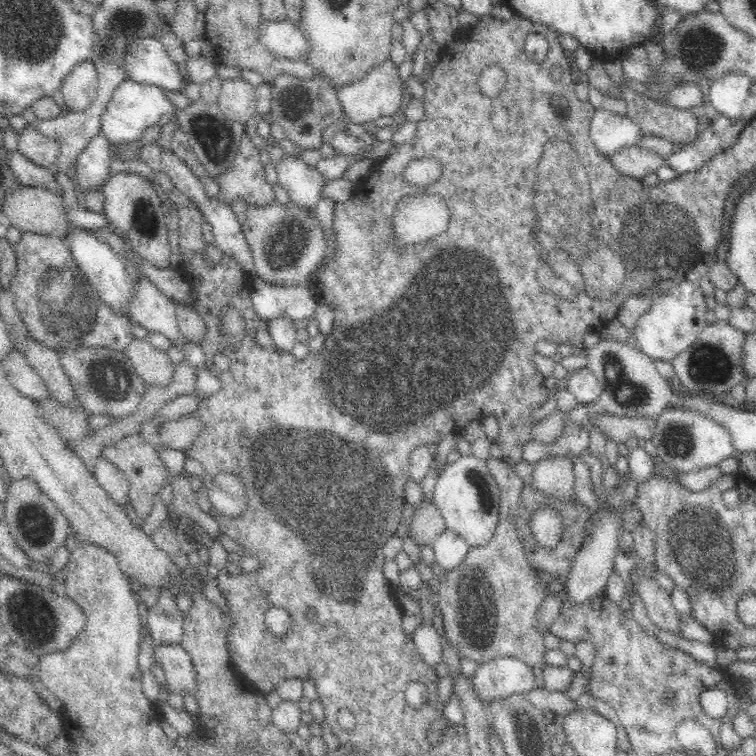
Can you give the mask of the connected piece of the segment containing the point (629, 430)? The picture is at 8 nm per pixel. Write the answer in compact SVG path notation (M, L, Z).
M600 414L592 418L592 425L597 424L603 430L604 436L610 436L617 444L625 443L630 438L638 440L653 440L657 419L648 415L628 416Z

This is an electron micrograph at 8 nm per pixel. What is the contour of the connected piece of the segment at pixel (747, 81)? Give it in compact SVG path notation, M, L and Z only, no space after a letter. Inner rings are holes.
M730 71L709 83L709 101L718 113L734 121L751 102L749 88L753 80L743 72Z

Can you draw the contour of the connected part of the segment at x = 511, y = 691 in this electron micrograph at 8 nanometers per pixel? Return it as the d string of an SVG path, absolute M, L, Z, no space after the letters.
M503 656L492 660L485 660L477 664L474 674L470 676L472 687L481 703L488 710L493 703L500 703L513 695L524 695L536 685L532 669L523 660L513 656Z

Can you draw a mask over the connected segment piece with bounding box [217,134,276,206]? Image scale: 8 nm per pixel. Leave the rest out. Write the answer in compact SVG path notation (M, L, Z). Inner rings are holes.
M245 134L232 168L218 178L218 197L222 201L230 205L234 198L243 198L246 206L268 206L276 200L272 185L266 181L258 151Z

